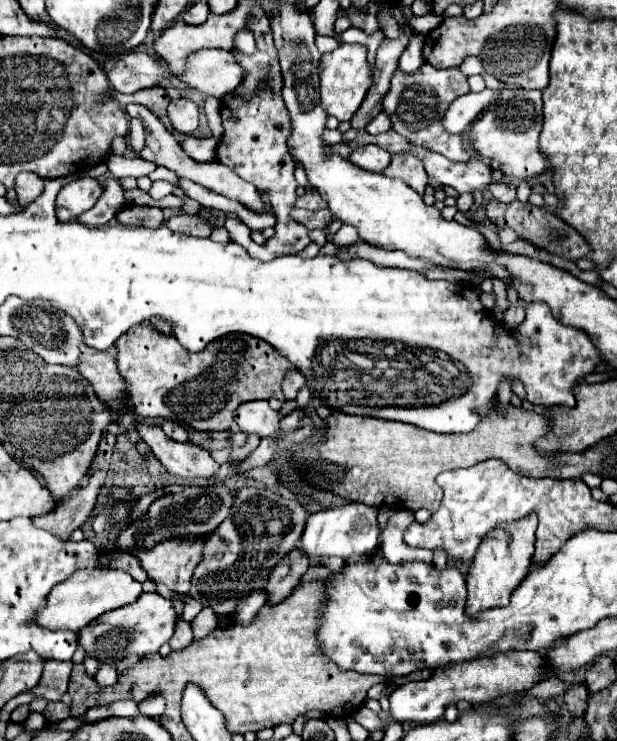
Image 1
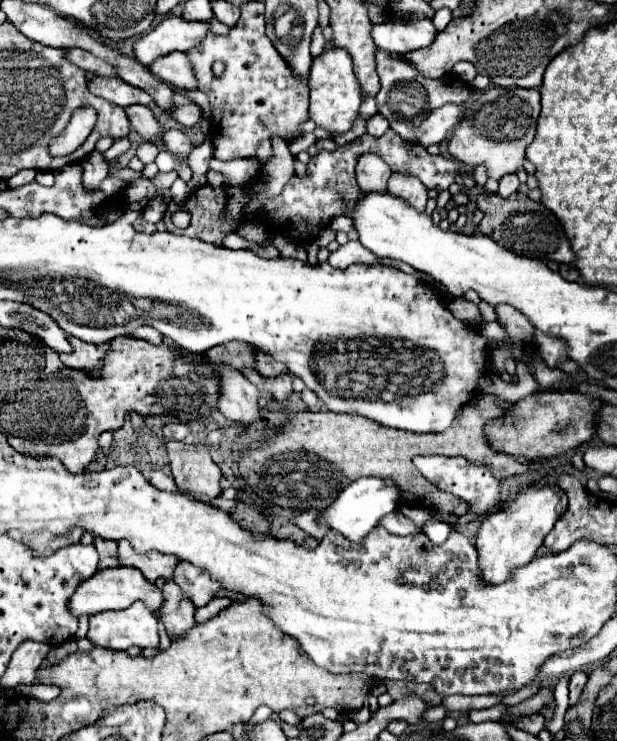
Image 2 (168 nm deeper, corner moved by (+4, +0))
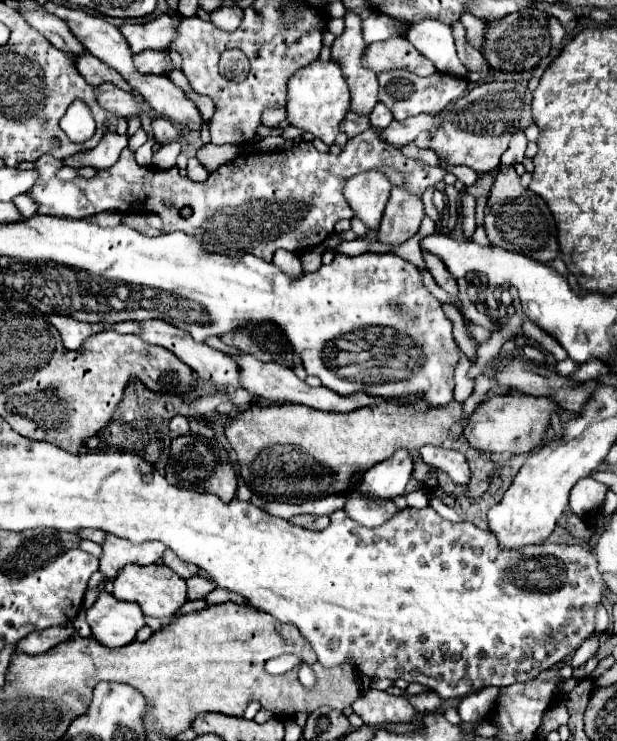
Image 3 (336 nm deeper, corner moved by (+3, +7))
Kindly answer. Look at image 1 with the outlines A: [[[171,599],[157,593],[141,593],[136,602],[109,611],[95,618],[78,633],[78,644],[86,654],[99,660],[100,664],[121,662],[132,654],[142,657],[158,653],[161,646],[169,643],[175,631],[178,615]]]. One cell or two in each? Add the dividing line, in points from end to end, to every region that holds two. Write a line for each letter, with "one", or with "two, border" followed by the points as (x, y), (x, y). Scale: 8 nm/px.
A: one

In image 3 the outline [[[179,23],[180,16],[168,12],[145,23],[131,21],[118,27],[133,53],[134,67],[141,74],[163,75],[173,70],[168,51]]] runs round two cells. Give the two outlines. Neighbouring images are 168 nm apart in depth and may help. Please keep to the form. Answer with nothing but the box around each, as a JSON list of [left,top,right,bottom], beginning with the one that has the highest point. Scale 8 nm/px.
[[118,12,180,54],[133,50,173,75]]

